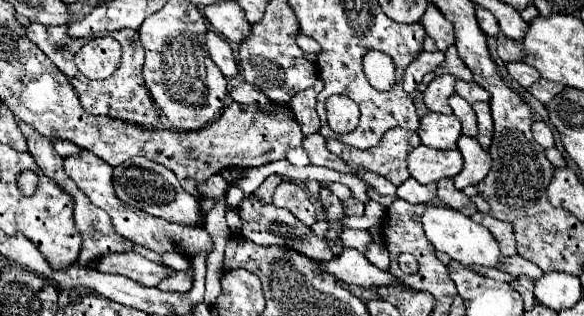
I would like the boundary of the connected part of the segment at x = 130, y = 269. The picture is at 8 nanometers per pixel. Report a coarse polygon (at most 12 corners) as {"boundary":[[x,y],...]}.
{"boundary":[[135,251],[109,253],[97,269],[147,287],[159,285],[175,269]]}

